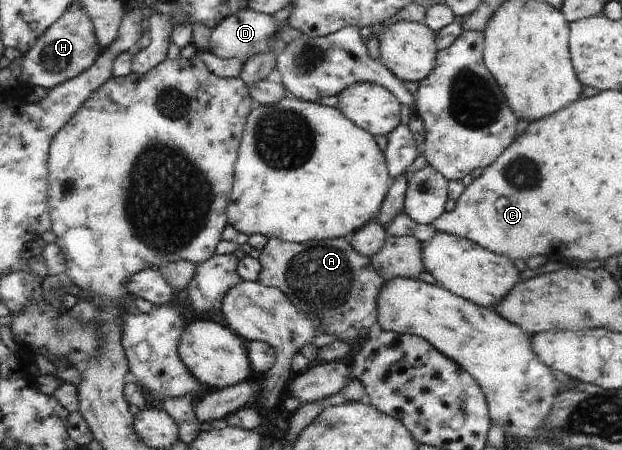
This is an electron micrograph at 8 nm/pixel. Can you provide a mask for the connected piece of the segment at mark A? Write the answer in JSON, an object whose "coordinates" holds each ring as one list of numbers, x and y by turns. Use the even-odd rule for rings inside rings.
{"coordinates":[[269,238,259,255,262,285,282,290,302,313,318,321,320,335,332,334,352,346,364,341,376,326,376,303,383,279,369,258,353,249,344,238,308,240,304,243]]}

